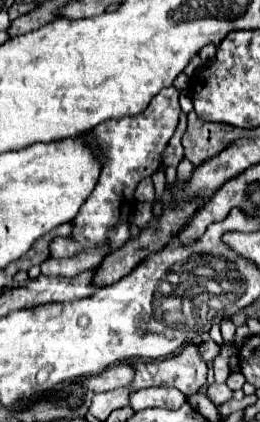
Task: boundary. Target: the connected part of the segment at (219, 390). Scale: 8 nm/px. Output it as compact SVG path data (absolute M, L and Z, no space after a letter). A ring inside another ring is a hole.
M211 383L207 397L215 403L215 405L223 405L225 401L229 401L233 397L233 391L227 385L219 385L219 383Z

